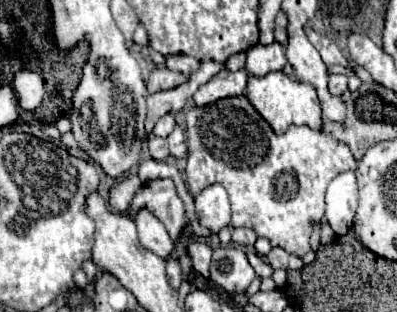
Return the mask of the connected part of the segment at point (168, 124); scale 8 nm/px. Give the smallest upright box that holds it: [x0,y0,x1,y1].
[154,113,176,137]

